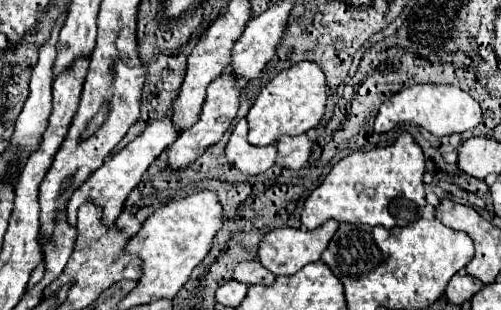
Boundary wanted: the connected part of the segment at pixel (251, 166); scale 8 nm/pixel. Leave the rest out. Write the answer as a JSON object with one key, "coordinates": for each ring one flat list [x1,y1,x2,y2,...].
{"coordinates":[[242,118,226,144,226,156,232,166,246,174,262,174,274,166,276,146,252,146,248,140,248,124]]}

